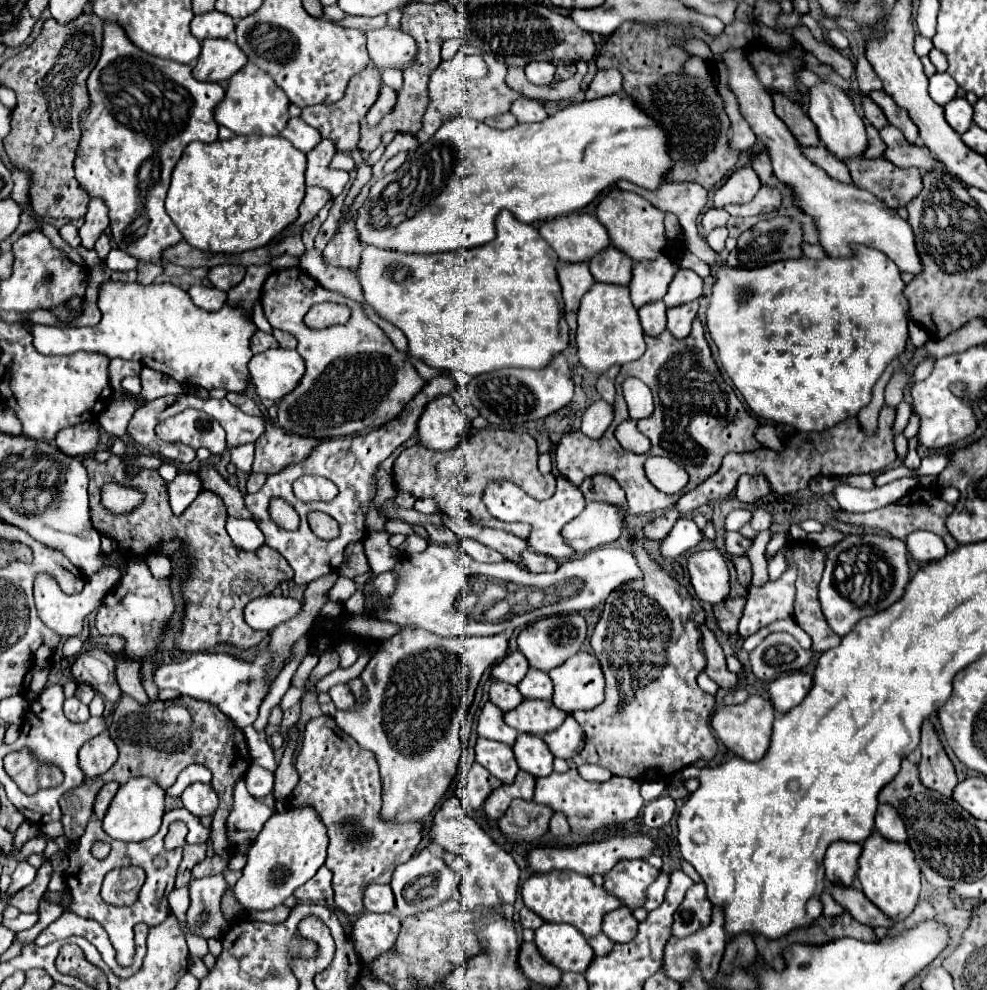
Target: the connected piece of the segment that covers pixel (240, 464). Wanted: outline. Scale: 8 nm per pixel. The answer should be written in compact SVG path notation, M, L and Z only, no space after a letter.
M244 444L244 446L232 448L232 450L230 450L230 458L232 458L232 464L234 464L238 470L250 472L250 468L252 468L252 458L254 458L254 444Z

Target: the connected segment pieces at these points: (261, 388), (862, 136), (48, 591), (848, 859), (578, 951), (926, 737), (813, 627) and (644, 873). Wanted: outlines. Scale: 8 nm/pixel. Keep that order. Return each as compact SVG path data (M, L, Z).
M272 348L262 354L254 354L248 362L250 382L256 394L264 400L280 400L292 392L304 376L304 360L296 350Z
M820 80L816 86L808 88L808 116L818 128L820 140L826 144L826 148L838 158L846 160L848 156L860 156L866 148L866 130L862 118L856 114L854 102L850 96L836 84L828 80Z
M108 568L108 570L102 570L100 574L92 576L86 580L86 586L82 588L82 592L78 594L64 594L58 586L58 582L54 578L50 578L50 574L38 574L34 578L34 602L36 602L36 610L38 610L38 616L42 618L42 622L54 630L56 634L60 634L62 638L70 638L70 636L78 636L82 632L82 626L84 626L84 618L96 610L100 604L102 604L102 598L108 594L108 590L120 580L118 576L118 570L116 568Z
M834 842L828 846L824 856L826 880L834 886L852 886L858 870L860 844L854 842Z
M544 923L536 930L534 942L546 961L562 972L586 972L594 953L586 942L580 942L580 936L570 924Z
M928 720L922 724L920 750L922 750L922 760L918 764L920 782L928 790L934 790L934 792L950 798L954 786L958 784L958 778L954 774L954 766L952 766L950 758L946 756L942 744L938 740L934 726Z
M792 540L792 544L788 544L782 552L784 552L786 562L794 562L796 570L798 570L796 600L794 600L794 620L796 620L796 624L812 638L812 648L816 652L824 652L824 650L830 650L830 648L838 646L840 636L836 636L834 630L830 630L830 626L828 626L828 622L826 622L826 618L820 610L820 602L818 602L818 582L820 582L822 572L824 572L826 552L818 546L812 546L810 540L802 540L802 542Z
M620 860L612 872L604 876L604 888L634 910L642 906L644 892L658 874L660 870L652 868L646 860Z

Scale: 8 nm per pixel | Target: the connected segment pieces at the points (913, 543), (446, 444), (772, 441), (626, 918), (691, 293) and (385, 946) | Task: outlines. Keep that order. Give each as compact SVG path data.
M922 530L912 532L906 538L906 546L908 546L908 552L912 554L912 558L918 564L934 562L934 560L938 560L946 554L946 546L944 546L942 538L932 534L932 532L922 532Z
M452 396L430 400L418 420L418 438L430 450L450 450L462 442L468 420Z
M762 422L762 426L756 430L756 438L758 438L760 444L766 446L766 448L772 448L772 450L780 450L780 448L782 448L782 446L780 446L782 440L778 438L774 424L770 424L770 422Z
M618 908L604 916L602 932L614 942L614 944L626 944L630 942L638 932L638 922L632 916L630 908Z
M678 270L674 274L674 280L670 282L668 286L668 292L666 296L662 298L664 304L668 308L672 306L680 306L680 304L686 304L686 302L692 302L692 300L698 300L700 294L702 294L702 278L692 272L692 270Z
M360 914L352 924L354 950L362 962L372 962L376 956L392 950L400 932L396 914Z

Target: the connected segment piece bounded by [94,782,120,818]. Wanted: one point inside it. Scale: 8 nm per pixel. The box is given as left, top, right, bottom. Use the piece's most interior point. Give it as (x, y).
(105, 796)

